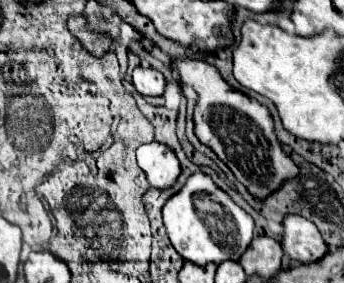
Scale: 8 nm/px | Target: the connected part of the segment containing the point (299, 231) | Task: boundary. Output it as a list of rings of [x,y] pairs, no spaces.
[[[286,214],[282,226],[284,226],[284,234],[280,244],[290,260],[308,264],[320,260],[328,252],[318,228],[310,220],[298,214]]]

